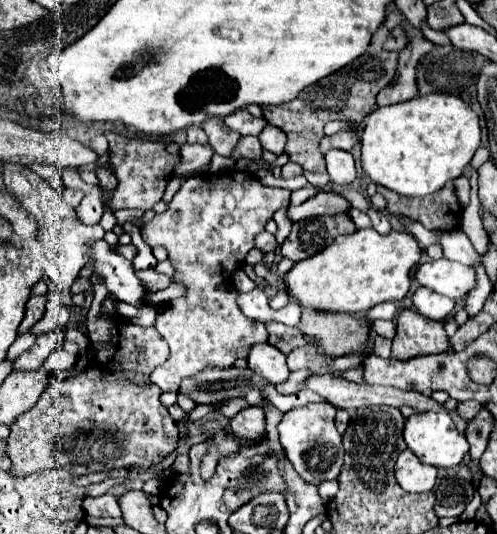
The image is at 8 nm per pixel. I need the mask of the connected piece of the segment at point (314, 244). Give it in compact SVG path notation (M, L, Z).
M349 214L305 218L293 224L291 234L281 246L281 254L285 258L291 258L293 262L299 262L325 250L337 236L353 234L355 230L357 226L349 218Z

